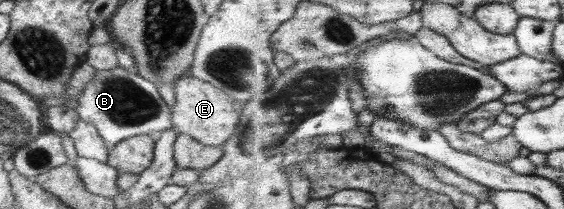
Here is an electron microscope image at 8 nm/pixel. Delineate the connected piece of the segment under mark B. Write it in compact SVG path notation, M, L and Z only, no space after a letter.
M119 65L107 70L96 70L92 74L92 80L78 96L75 110L82 122L91 124L98 131L109 150L126 138L140 134L157 136L172 128L171 108L163 100L157 85Z

